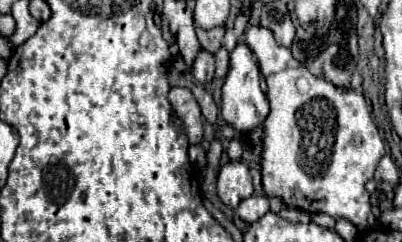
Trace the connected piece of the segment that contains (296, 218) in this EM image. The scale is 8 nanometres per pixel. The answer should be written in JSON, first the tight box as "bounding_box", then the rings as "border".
{"bounding_box":[278,206,310,224],"border":[[[282,206],[282,210],[280,210],[278,216],[280,218],[286,218],[290,222],[302,222],[302,224],[308,224],[310,222],[310,214],[308,212],[304,212],[304,210],[288,210],[286,206]]]}

